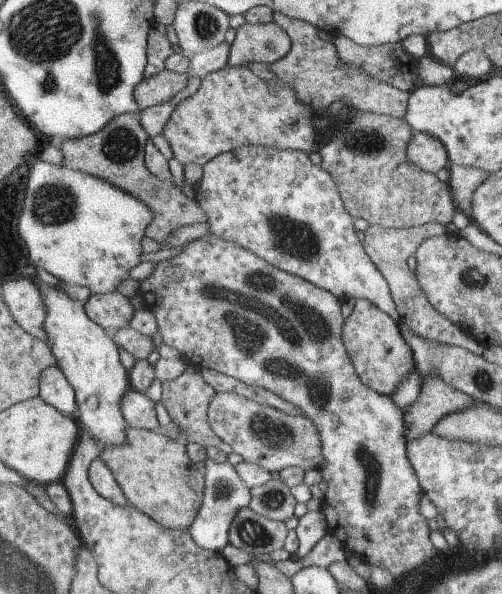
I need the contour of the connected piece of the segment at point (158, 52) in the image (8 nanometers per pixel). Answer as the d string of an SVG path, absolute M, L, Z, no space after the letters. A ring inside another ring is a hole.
M154 23L149 34L148 61L145 70L146 76L155 75L167 68L167 58L172 56L177 49L168 40L166 28L163 24Z

